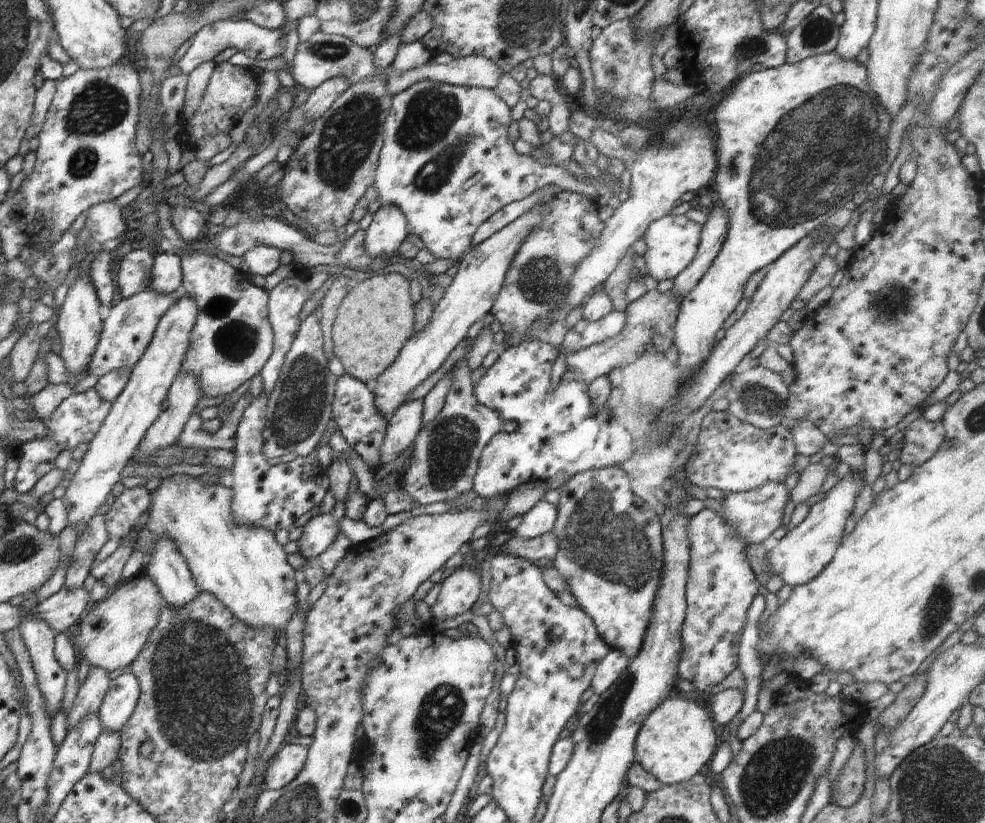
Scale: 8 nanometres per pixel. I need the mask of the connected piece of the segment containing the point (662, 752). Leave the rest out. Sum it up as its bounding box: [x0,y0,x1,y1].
[635,693,719,785]

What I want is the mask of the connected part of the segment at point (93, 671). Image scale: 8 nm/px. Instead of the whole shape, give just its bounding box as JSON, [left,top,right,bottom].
[67,666,112,734]

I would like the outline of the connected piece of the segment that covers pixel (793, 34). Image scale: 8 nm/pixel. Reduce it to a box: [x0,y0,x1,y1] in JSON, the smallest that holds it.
[784,3,840,63]

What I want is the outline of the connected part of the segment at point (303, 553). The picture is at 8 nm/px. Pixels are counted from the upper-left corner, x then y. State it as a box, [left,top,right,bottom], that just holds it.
[291,500,345,566]

